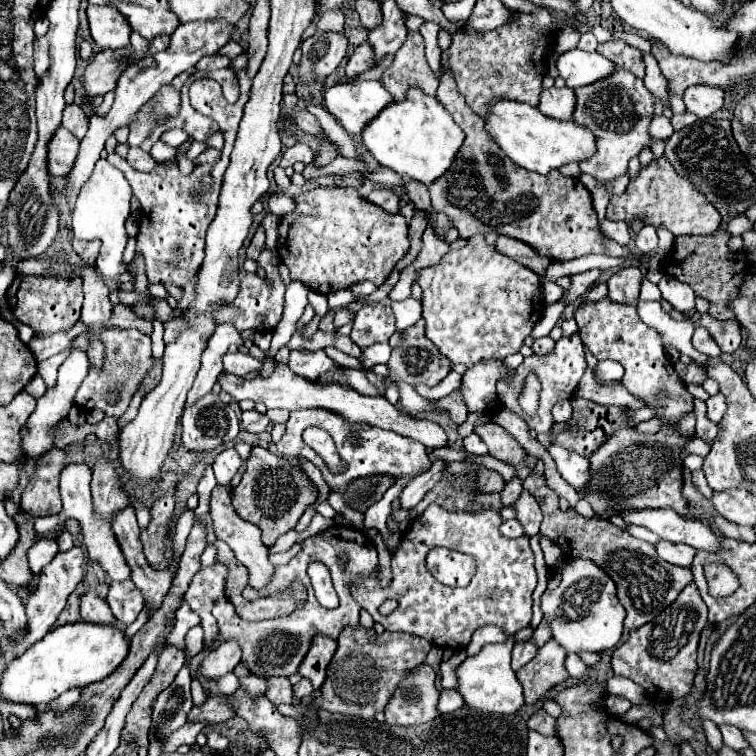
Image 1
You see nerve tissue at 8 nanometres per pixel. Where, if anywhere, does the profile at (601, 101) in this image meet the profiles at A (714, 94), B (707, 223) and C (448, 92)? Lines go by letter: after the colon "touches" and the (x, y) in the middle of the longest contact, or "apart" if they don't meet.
A: apart
B: touches (606, 206)
C: touches (592, 205)

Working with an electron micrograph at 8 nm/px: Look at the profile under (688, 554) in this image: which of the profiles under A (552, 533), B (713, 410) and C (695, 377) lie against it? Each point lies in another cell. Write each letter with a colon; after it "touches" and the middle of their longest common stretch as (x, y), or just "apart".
A: touches (668, 561)
B: apart
C: apart

